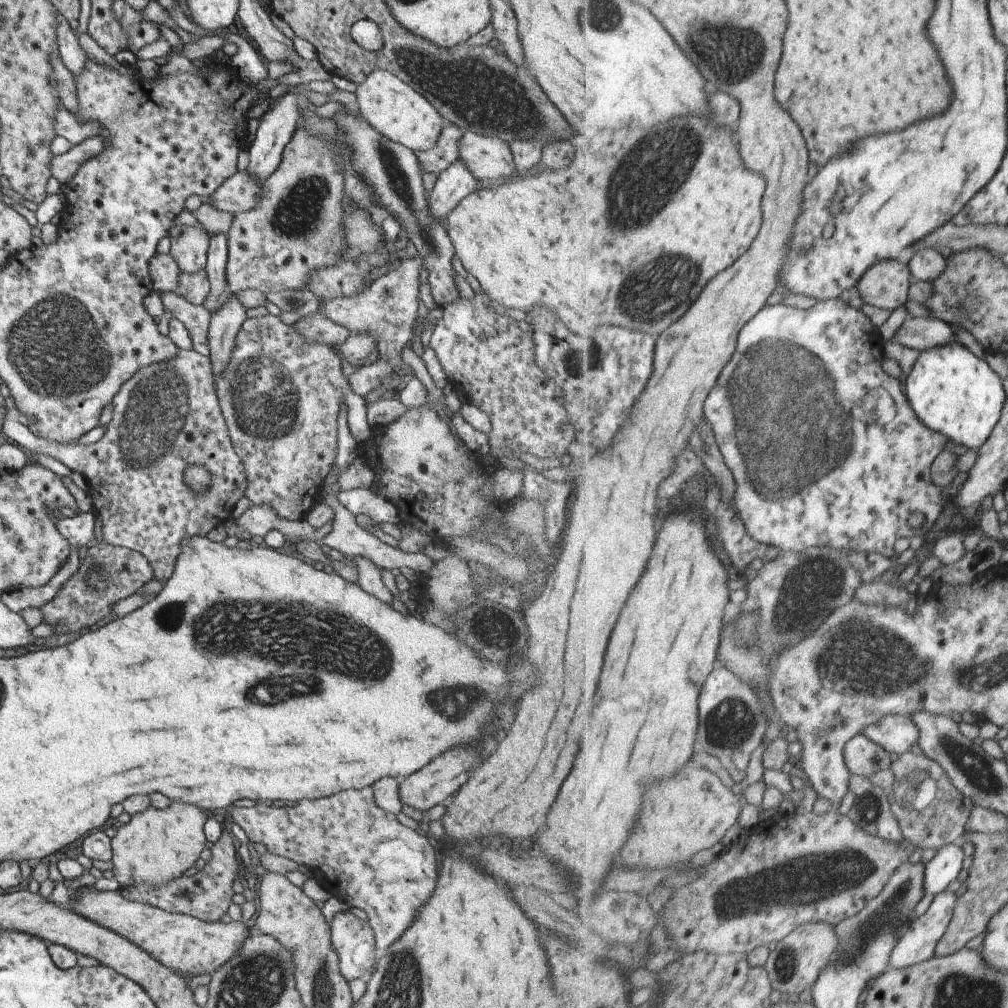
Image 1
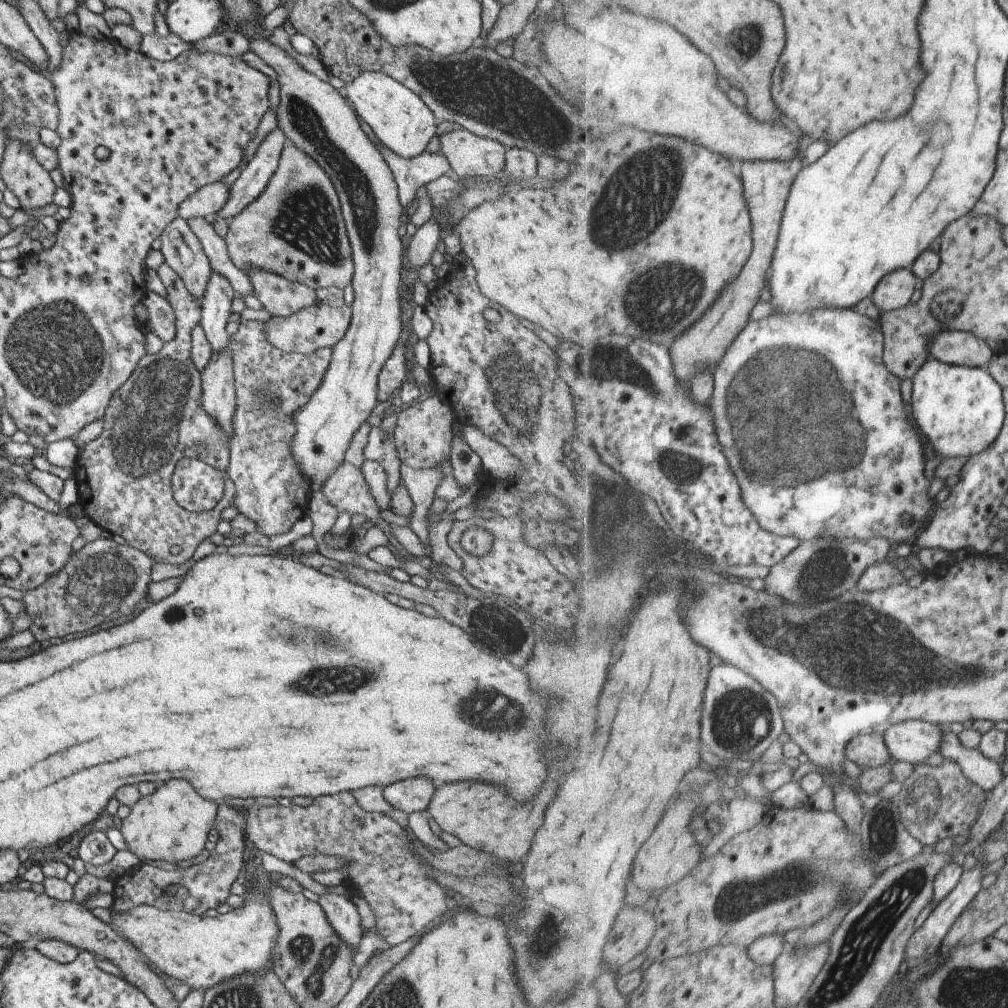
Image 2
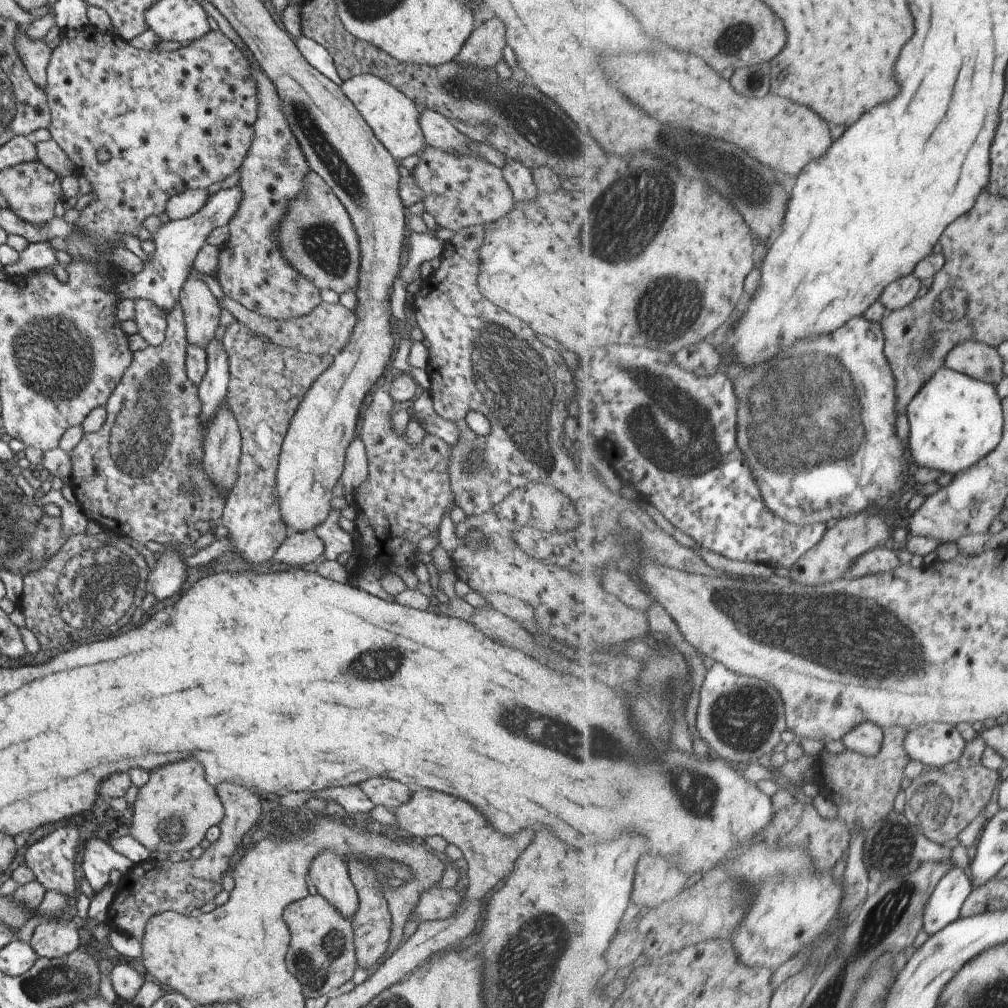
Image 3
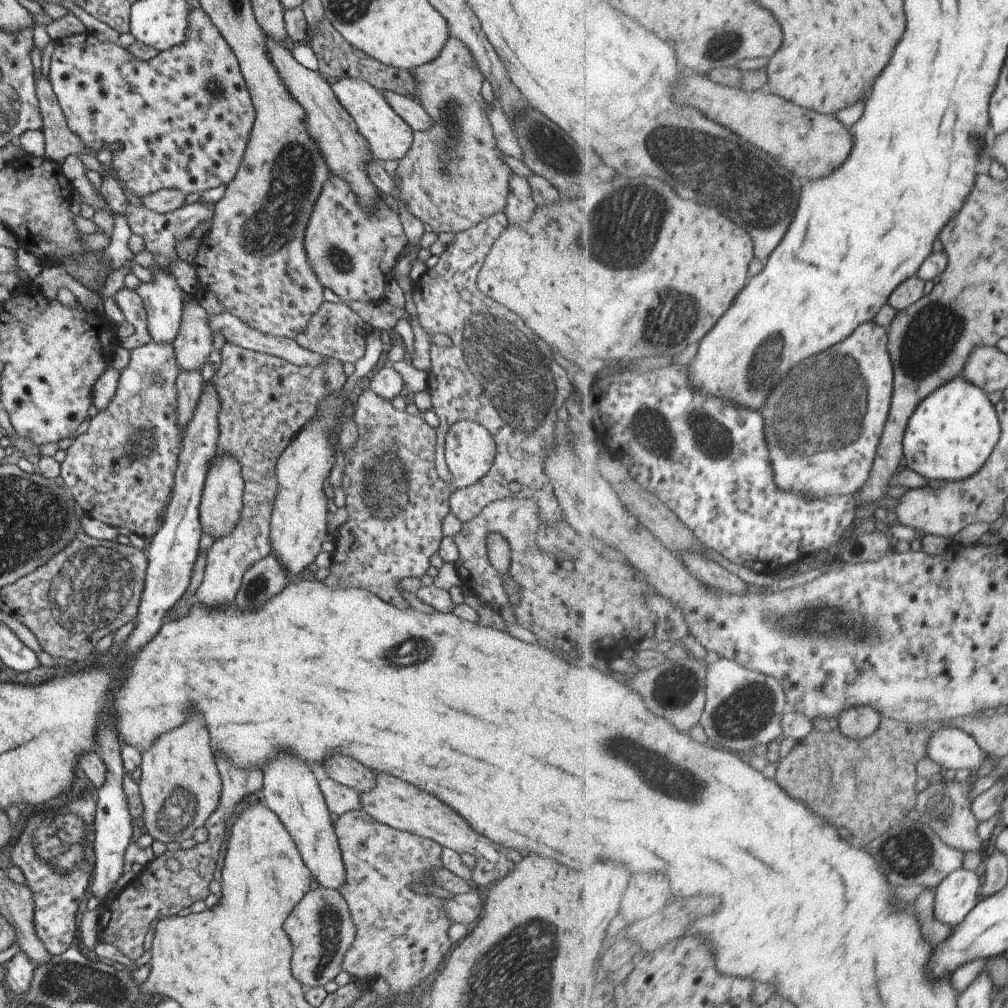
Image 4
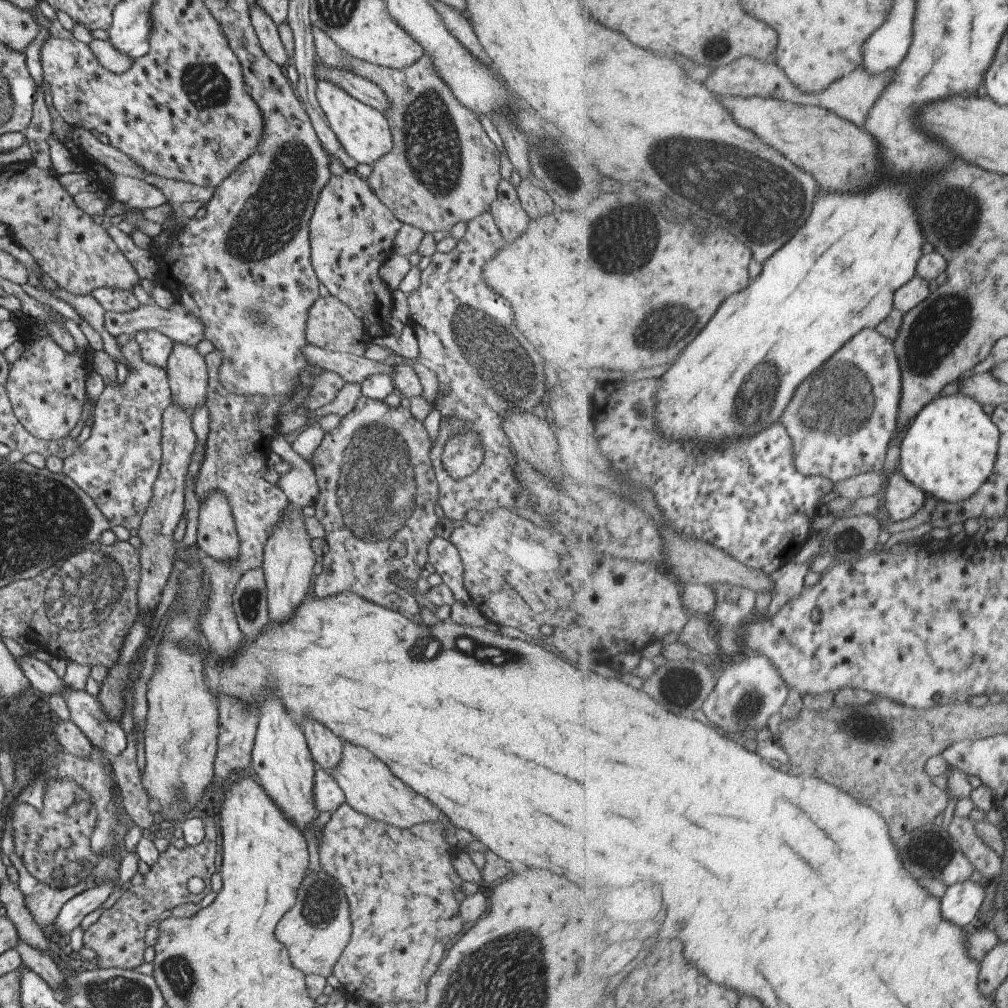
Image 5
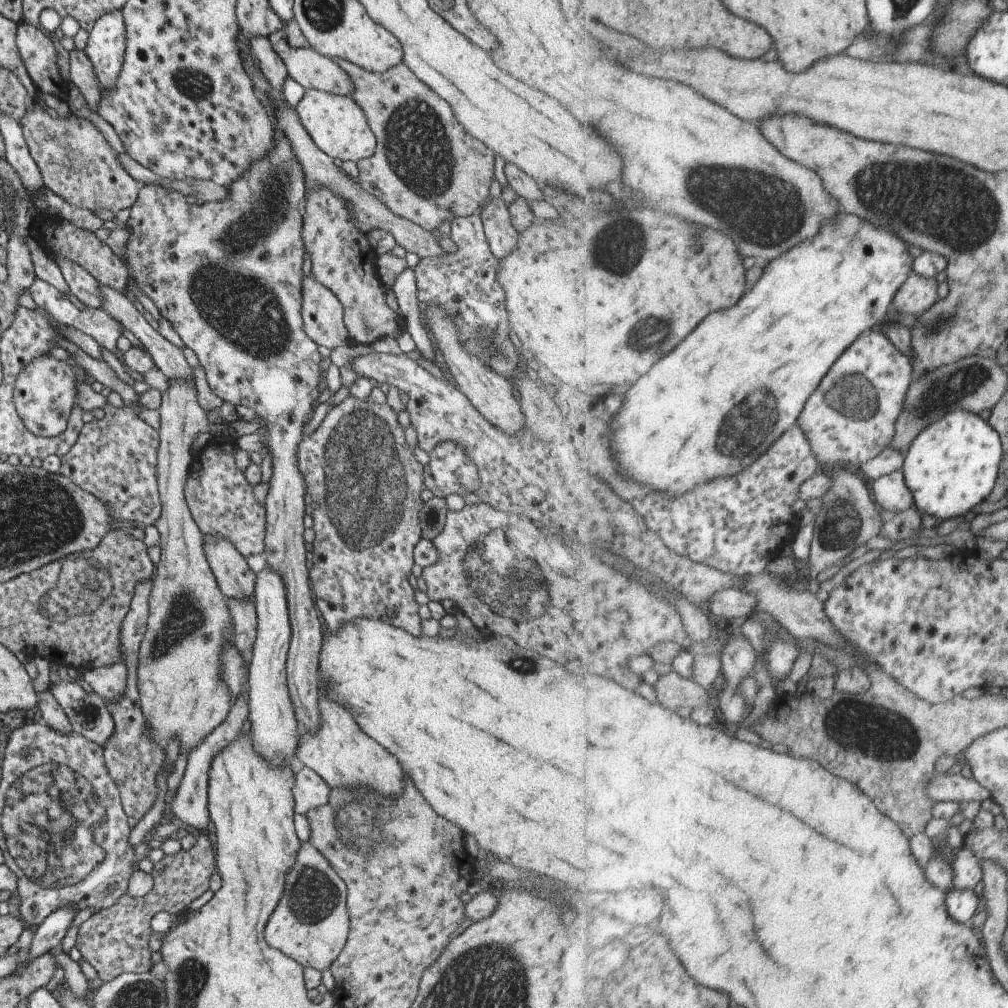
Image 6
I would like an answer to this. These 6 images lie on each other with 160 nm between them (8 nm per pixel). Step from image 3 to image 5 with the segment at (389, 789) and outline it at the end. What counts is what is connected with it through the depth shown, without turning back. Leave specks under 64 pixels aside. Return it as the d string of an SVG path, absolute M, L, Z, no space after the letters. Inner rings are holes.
M304 718L299 724L308 752L314 763L323 771L331 772L341 760L341 740L334 736L321 722Z

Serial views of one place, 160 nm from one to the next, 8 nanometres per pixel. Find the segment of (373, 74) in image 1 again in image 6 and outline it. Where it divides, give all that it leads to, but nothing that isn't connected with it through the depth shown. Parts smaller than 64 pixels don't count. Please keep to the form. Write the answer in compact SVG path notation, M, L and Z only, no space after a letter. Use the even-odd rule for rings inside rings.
M305 89L303 98L294 107L302 128L310 140L329 158L353 161L368 158L375 150L375 138L357 104L347 96L331 95L315 89Z

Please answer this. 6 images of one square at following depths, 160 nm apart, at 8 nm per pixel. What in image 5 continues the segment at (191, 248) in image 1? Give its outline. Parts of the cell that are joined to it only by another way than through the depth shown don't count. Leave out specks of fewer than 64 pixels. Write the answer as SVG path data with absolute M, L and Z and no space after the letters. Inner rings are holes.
M174 342L166 361L165 372L171 404L191 412L203 404L206 396L207 372L203 356L194 346Z

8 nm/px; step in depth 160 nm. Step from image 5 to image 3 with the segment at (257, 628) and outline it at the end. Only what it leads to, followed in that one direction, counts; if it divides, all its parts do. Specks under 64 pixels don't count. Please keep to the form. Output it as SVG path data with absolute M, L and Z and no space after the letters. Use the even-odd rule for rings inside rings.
M312 531L288 534L271 556L272 562L283 566L305 566L324 552L323 542Z

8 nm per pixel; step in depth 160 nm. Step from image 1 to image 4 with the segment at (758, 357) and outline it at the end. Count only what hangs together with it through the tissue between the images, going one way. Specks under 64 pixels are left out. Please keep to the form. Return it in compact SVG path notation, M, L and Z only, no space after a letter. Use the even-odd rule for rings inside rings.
M874 320L863 323L835 347L797 364L768 396L759 412L767 424L768 447L775 470L775 482L782 491L793 491L807 499L851 496L868 483L876 454L884 436L896 387L894 364L889 352L888 329Z

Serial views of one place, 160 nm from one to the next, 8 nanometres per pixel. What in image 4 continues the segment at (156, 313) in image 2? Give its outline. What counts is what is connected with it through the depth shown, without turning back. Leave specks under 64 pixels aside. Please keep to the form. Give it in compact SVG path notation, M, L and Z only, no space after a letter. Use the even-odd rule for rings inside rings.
M125 287L119 289L113 298L117 306L121 309L124 319L133 326L135 335L123 337L119 340L119 346L126 349L140 347L152 340L146 325L146 310L143 306L141 297Z

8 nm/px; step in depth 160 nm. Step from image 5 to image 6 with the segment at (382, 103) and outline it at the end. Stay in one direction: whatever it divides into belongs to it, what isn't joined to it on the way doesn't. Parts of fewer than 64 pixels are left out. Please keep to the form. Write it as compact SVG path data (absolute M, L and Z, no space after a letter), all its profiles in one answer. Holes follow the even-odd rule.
M283 30L273 32L267 40L281 58L287 75L303 89L315 89L331 95L347 96L353 92L349 76L332 59L309 48L291 48Z

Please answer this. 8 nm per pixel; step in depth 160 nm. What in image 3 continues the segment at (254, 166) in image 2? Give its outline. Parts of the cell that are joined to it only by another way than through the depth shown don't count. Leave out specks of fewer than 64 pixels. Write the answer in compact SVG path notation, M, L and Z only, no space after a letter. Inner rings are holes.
M231 186L231 188L220 189L215 194L208 196L202 208L199 208L195 214L183 220L167 220L160 222L153 233L151 241L153 242L153 254L147 255L149 261L141 264L141 272L133 275L133 279L128 282L113 282L113 290L124 299L133 299L134 297L144 298L153 302L159 310L165 314L171 312L171 308L178 303L181 286L189 276L189 270L192 267L197 250L204 246L207 234L213 228L227 225L227 220L237 212L237 204L241 198L241 188Z

